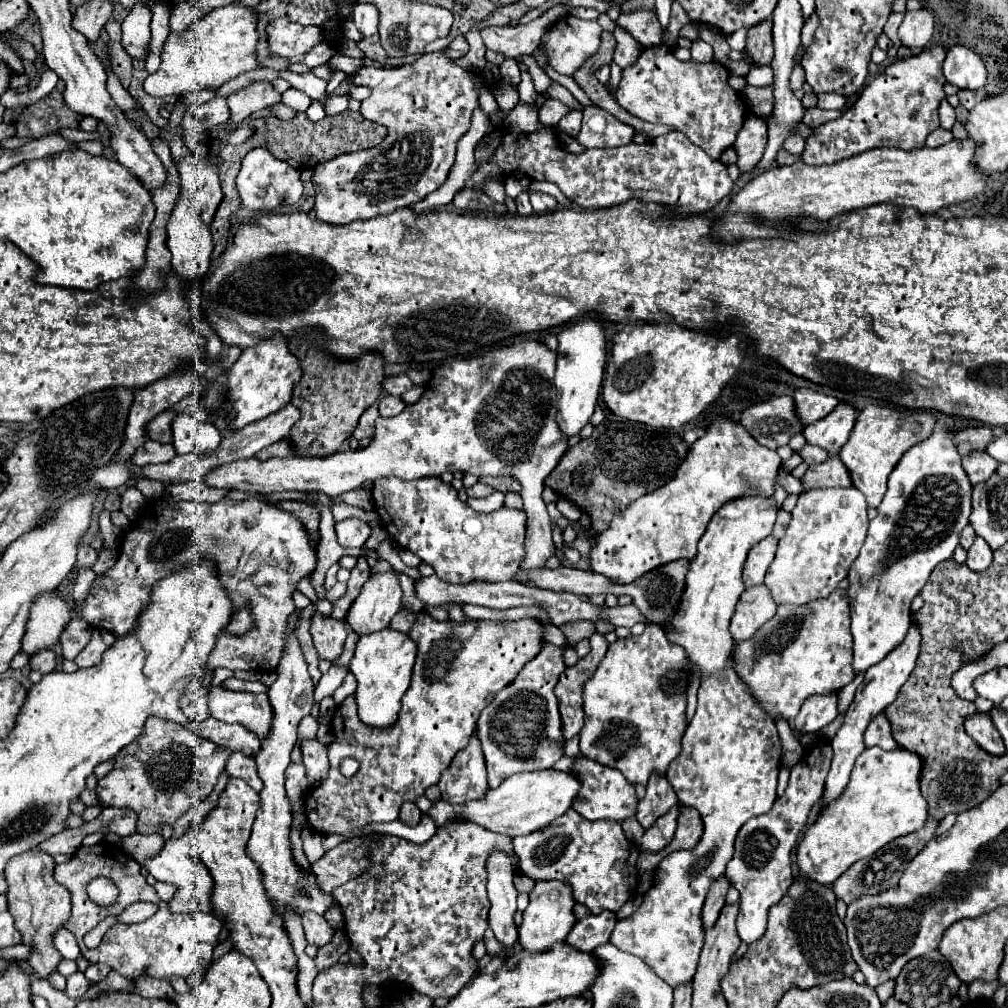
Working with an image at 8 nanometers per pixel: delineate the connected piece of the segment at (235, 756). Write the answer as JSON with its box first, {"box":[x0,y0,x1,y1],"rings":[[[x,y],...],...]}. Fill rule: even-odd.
{"box":[225,751,263,793],"rings":[[[239,751],[231,753],[231,759],[227,759],[225,771],[227,771],[231,777],[241,777],[241,779],[243,779],[249,787],[253,787],[257,793],[263,789],[263,781],[261,781],[259,775],[257,775],[255,759],[249,757],[249,755],[243,755],[243,753],[239,753]]]}

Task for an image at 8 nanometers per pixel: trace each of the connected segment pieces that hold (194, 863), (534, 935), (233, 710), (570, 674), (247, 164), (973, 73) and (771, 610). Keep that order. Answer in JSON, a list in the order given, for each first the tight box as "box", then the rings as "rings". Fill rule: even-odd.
[{"box":[139,837,213,913],"rings":[[[177,837],[177,839],[169,839],[165,841],[163,849],[145,859],[143,863],[139,863],[141,867],[147,867],[147,871],[157,879],[157,881],[169,881],[173,885],[177,885],[177,893],[175,893],[175,901],[169,903],[171,907],[171,913],[193,913],[193,911],[211,911],[211,905],[209,905],[209,897],[211,897],[211,889],[213,889],[213,881],[211,881],[211,875],[209,871],[205,869],[205,865],[195,857],[191,855],[191,837]]]},{"box":[519,881,575,951],"rings":[[[539,881],[535,883],[533,891],[529,893],[529,905],[523,911],[523,921],[519,923],[519,945],[525,951],[547,951],[551,945],[563,941],[567,933],[571,931],[571,925],[575,925],[573,915],[573,895],[567,883],[561,881]]]},{"box":[207,685,273,739],"rings":[[[217,685],[207,691],[207,699],[209,711],[215,719],[225,723],[241,723],[255,735],[259,735],[259,739],[267,737],[273,709],[265,693],[255,695],[245,691],[229,691]]]},{"box":[555,641,607,739],"rings":[[[593,641],[591,653],[581,657],[577,665],[567,667],[563,671],[563,677],[559,677],[559,683],[555,685],[555,697],[559,701],[559,713],[563,721],[563,739],[575,737],[583,727],[583,701],[581,701],[581,689],[583,681],[589,681],[595,673],[597,665],[601,663],[603,655],[607,651],[607,643]]]},{"box":[235,147,303,211],"rings":[[[255,147],[245,155],[241,163],[241,171],[235,179],[235,185],[239,191],[241,203],[253,211],[275,211],[281,205],[293,205],[299,201],[303,193],[299,171],[289,163],[275,159],[267,149],[261,149],[261,147]]]},{"box":[943,45,987,89],"rings":[[[955,45],[949,49],[943,63],[943,75],[951,85],[959,89],[979,89],[987,79],[981,57],[963,45]]]},{"box":[731,585,775,641],"rings":[[[765,585],[745,589],[737,601],[735,615],[731,619],[731,635],[735,641],[745,641],[775,615],[775,601]]]}]

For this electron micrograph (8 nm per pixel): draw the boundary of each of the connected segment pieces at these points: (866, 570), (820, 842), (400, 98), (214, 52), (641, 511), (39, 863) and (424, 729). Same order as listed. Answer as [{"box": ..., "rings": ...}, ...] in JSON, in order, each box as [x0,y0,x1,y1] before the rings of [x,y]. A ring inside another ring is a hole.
[{"box":[847,429,973,675],"rings":[[[935,429],[933,435],[927,437],[927,441],[921,441],[919,445],[911,447],[899,459],[899,465],[895,465],[895,473],[891,473],[889,477],[889,489],[881,505],[877,507],[879,515],[871,521],[863,549],[855,559],[855,565],[851,565],[851,573],[847,575],[855,675],[879,663],[907,635],[907,629],[911,625],[911,609],[909,609],[911,599],[917,593],[921,593],[935,565],[951,559],[955,547],[959,545],[959,533],[969,523],[971,493],[973,493],[973,485],[969,483],[961,467],[961,455],[957,453],[953,431],[949,429]]]},{"box":[795,747,927,885],"rings":[[[879,747],[865,749],[855,761],[847,789],[835,801],[831,801],[831,805],[825,805],[823,813],[805,831],[801,843],[797,845],[795,857],[797,857],[799,875],[817,881],[821,885],[833,883],[855,861],[871,857],[877,849],[881,849],[883,845],[891,843],[897,837],[919,831],[927,821],[927,801],[919,791],[919,775],[921,775],[921,759],[911,751],[905,749],[883,751]]]},{"box":[315,51,487,225],"rings":[[[445,51],[425,53],[415,63],[397,69],[363,67],[357,71],[357,75],[353,75],[353,85],[367,85],[371,89],[371,95],[361,101],[359,113],[367,121],[387,127],[387,137],[383,143],[379,143],[379,147],[363,149],[359,153],[345,153],[315,167],[315,215],[317,219],[331,225],[345,225],[357,219],[371,219],[377,215],[393,213],[401,207],[411,207],[441,187],[455,161],[457,141],[469,131],[471,115],[479,105],[479,89],[487,87],[477,73],[457,67]]]},{"box":[145,5,257,97],"rings":[[[227,5],[213,9],[203,19],[187,25],[185,31],[167,37],[159,71],[145,79],[145,93],[151,97],[179,97],[193,91],[217,89],[229,79],[257,69],[257,15],[249,7]]]},{"box":[589,417,779,585],"rings":[[[729,417],[715,419],[707,433],[691,445],[683,465],[667,485],[615,513],[609,529],[597,533],[589,553],[589,569],[613,583],[627,585],[669,561],[693,559],[697,541],[715,511],[733,499],[753,495],[771,497],[779,467],[779,455],[759,445],[747,429]]]},{"box":[5,847,71,979],"rings":[[[35,847],[31,853],[19,853],[19,857],[13,857],[5,869],[5,881],[9,883],[9,911],[15,917],[15,927],[23,937],[21,943],[31,947],[27,963],[37,979],[47,979],[53,971],[57,971],[57,965],[63,957],[53,945],[53,935],[67,923],[67,917],[71,915],[71,897],[67,889],[53,879],[53,867],[53,857]]]},{"box":[305,613,545,835],"rings":[[[425,613],[417,615],[413,627],[409,629],[409,637],[417,643],[417,661],[415,661],[415,667],[413,667],[413,679],[411,679],[411,685],[407,689],[407,693],[403,695],[403,707],[399,711],[399,719],[397,723],[391,727],[391,729],[369,729],[367,725],[363,725],[357,717],[357,705],[355,705],[355,699],[353,695],[347,697],[335,711],[335,743],[329,745],[329,775],[325,779],[323,785],[319,785],[319,791],[309,791],[307,797],[305,797],[305,813],[307,813],[307,819],[311,823],[311,827],[323,835],[331,835],[331,833],[347,833],[347,831],[353,831],[353,829],[361,829],[363,825],[367,823],[373,823],[373,821],[381,821],[381,823],[387,823],[387,821],[395,821],[399,817],[399,807],[401,803],[405,801],[415,801],[419,795],[425,793],[427,787],[431,785],[437,785],[439,783],[439,777],[443,773],[443,769],[447,769],[447,765],[453,761],[455,753],[459,753],[461,749],[467,747],[467,741],[471,739],[473,731],[475,731],[475,723],[477,723],[477,717],[481,713],[483,707],[487,707],[487,703],[495,697],[497,691],[501,691],[503,687],[507,687],[515,677],[517,673],[523,669],[523,665],[527,661],[531,661],[543,647],[543,625],[545,621],[541,619],[535,619],[535,617],[525,617],[525,619],[519,619],[519,621],[487,621],[487,619],[481,619],[481,621],[475,621],[475,619],[467,619],[467,621],[459,621],[455,623],[453,619],[447,619],[447,621],[437,621]],[[345,757],[353,757],[361,763],[359,771],[353,775],[353,777],[343,777],[341,771],[339,771],[339,763],[341,759]]]}]

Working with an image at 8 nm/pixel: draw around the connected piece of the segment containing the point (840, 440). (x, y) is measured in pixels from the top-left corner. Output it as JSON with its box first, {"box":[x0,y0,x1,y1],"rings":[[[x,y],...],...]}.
{"box":[803,403,857,457],"rings":[[[841,403],[827,417],[803,429],[803,435],[807,443],[821,447],[827,451],[829,457],[835,457],[839,449],[845,445],[845,441],[849,439],[855,419],[857,419],[857,413],[849,405]]]}

